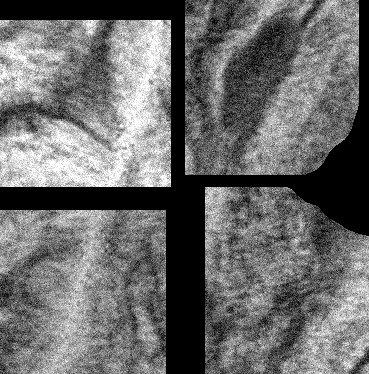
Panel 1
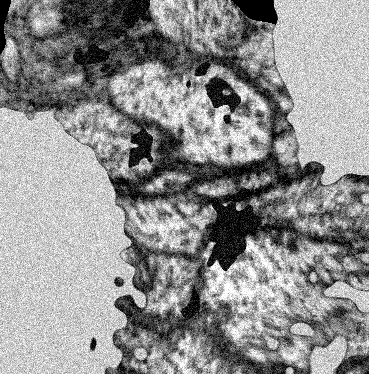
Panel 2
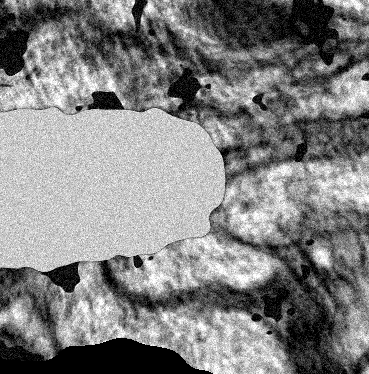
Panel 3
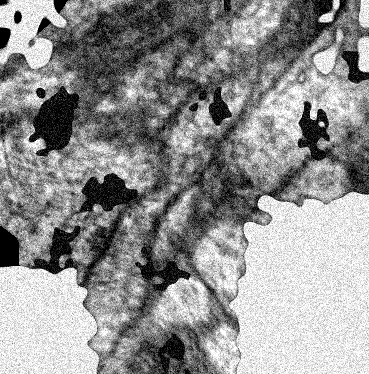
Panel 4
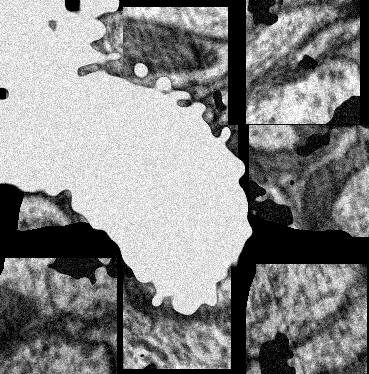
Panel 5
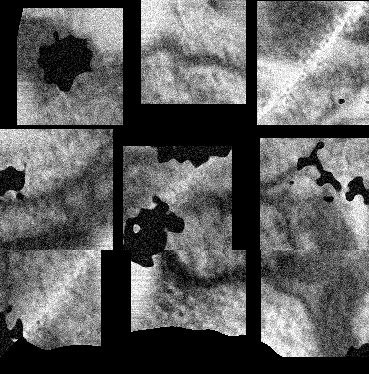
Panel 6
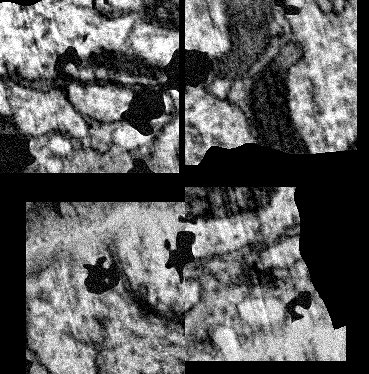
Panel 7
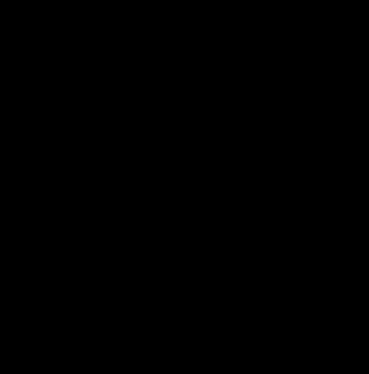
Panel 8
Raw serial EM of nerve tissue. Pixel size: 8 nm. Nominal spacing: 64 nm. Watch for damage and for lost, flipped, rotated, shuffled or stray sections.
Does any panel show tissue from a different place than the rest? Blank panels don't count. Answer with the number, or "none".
none

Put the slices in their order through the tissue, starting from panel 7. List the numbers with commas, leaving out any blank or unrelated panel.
7, 6, 5, 1, 3, 2, 4

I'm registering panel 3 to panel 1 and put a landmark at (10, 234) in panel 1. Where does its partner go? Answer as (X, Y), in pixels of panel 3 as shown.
(211, 259)

